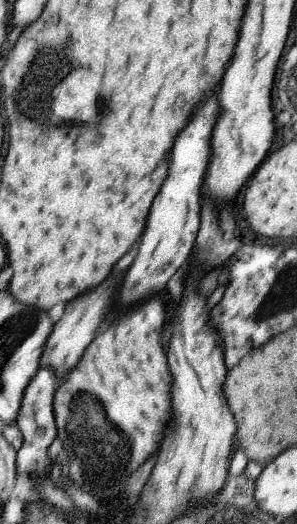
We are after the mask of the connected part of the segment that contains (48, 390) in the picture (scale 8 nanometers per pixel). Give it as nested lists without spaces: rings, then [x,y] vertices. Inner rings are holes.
[[[40,368],[24,393],[20,413],[16,417],[17,427],[23,434],[21,449],[16,452],[16,473],[17,475],[27,475],[32,485],[35,485],[37,479],[49,477],[53,468],[53,456],[49,455],[48,450],[51,443],[55,442],[57,438],[53,400],[58,384],[59,381],[51,369]]]

